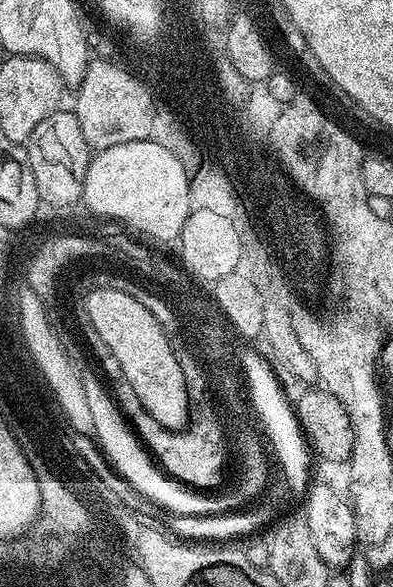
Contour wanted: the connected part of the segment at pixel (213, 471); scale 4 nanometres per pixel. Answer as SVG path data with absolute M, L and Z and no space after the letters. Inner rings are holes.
M123 376L111 380L111 395L137 438L170 479L181 485L185 483L185 487L191 489L197 483L217 483L217 471L227 471L221 464L221 455L217 455L217 443L197 439L197 435L169 435L169 431L161 431L159 421L155 421L155 417L143 409L143 401L135 397L135 389L131 389Z

